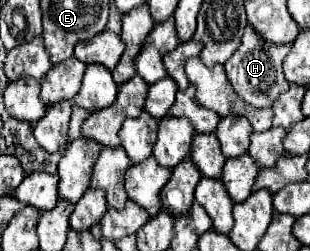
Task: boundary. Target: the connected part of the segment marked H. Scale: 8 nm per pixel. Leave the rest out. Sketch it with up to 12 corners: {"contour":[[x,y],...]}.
{"contour":[[244,30],[224,64],[236,96],[268,108],[290,88],[290,46]]}

